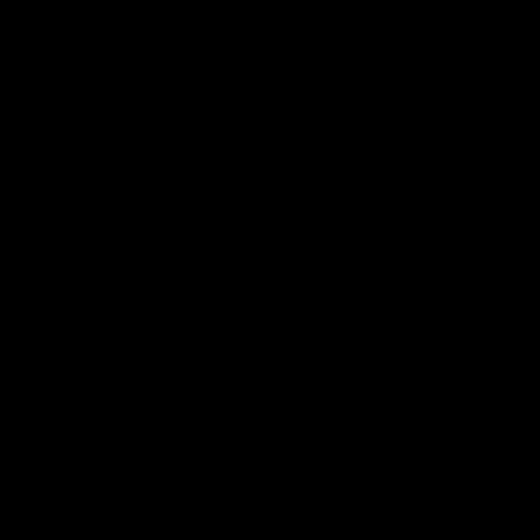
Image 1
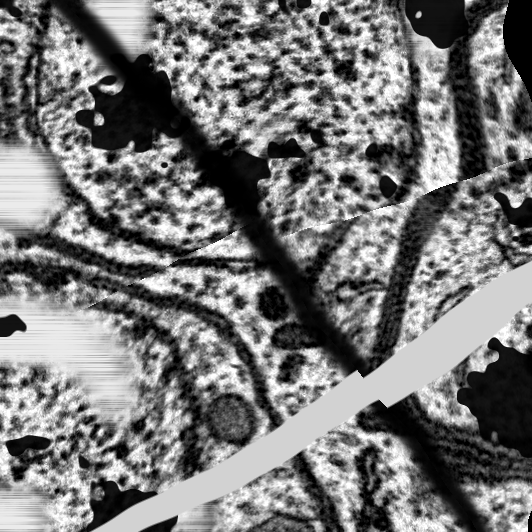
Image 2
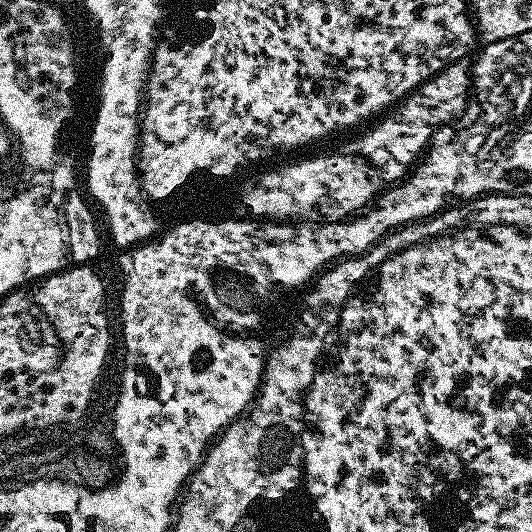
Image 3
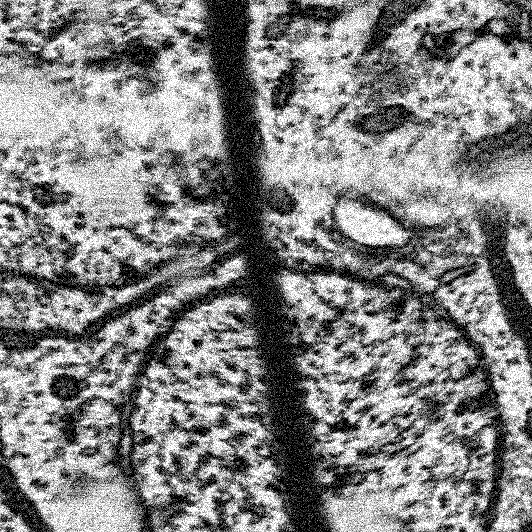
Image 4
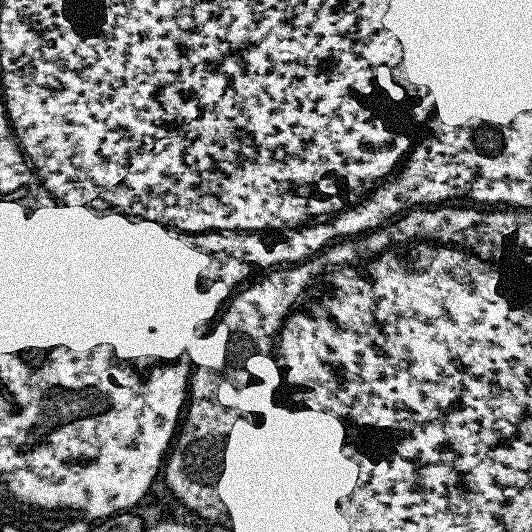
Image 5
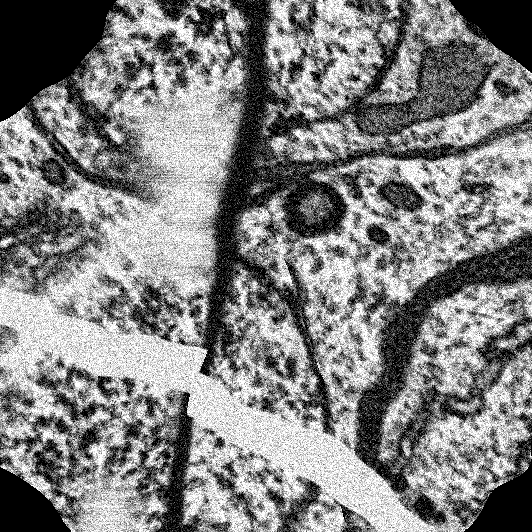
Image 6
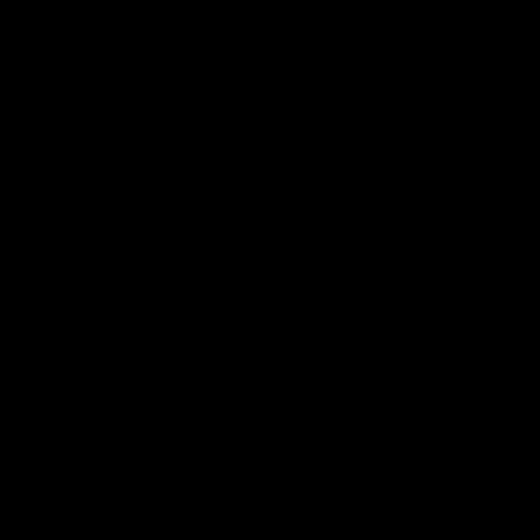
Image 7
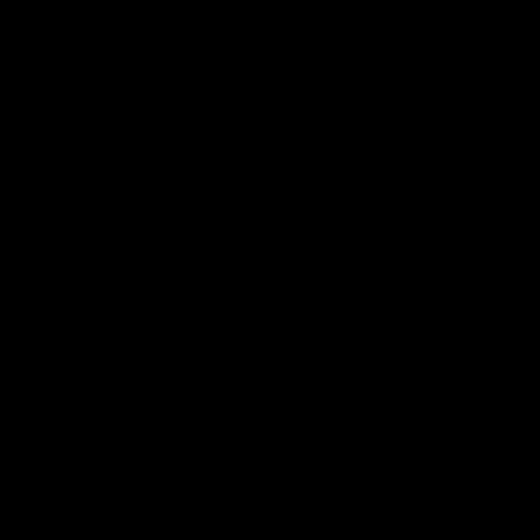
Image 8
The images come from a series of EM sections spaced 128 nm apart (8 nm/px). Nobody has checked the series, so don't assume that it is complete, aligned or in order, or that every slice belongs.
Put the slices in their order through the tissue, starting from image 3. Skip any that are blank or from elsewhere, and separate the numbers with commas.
3, 6, 2, 4, 5

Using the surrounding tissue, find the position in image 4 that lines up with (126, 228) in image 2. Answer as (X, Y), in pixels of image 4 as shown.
(210, 310)

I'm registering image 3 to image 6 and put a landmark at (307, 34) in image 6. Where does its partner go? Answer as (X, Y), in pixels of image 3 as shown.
(379, 457)

